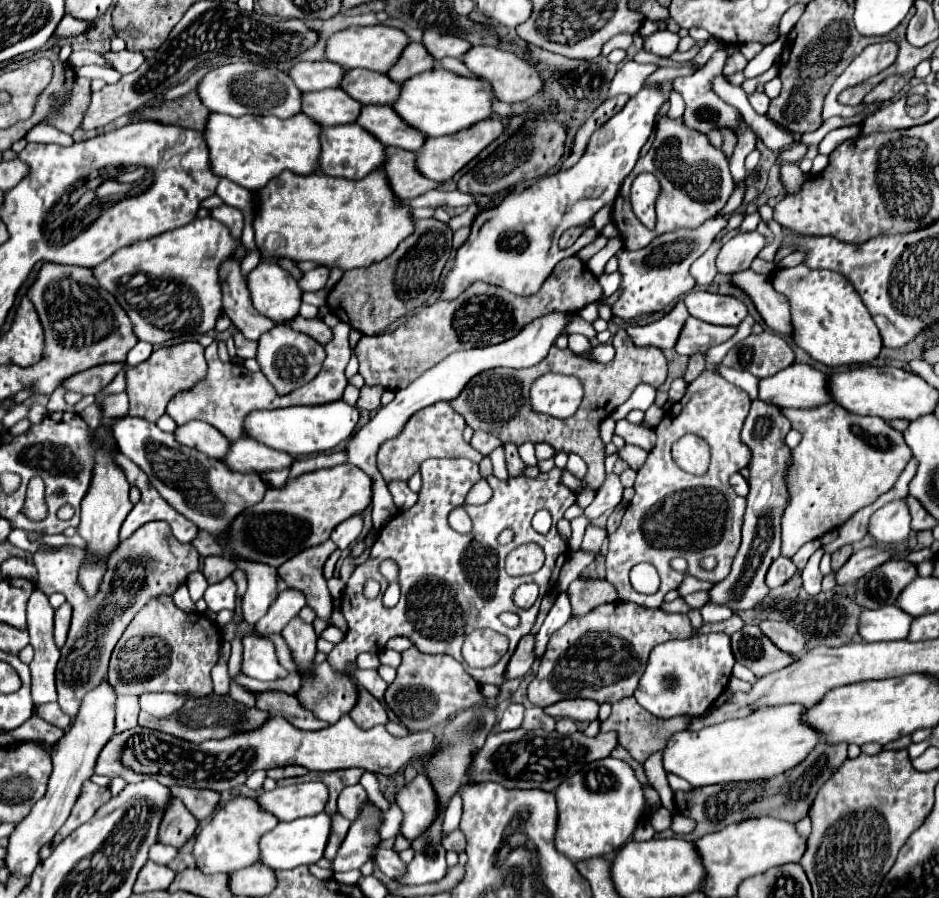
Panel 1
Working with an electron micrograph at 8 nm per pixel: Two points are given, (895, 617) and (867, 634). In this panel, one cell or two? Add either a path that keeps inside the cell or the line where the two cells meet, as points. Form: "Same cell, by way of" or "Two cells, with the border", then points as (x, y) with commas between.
Same cell, by way of (882, 629)

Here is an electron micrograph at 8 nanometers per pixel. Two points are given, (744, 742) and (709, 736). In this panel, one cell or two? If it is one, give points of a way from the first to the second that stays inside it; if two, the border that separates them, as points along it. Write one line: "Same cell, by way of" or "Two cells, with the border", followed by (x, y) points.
Same cell, by way of (726, 747)

